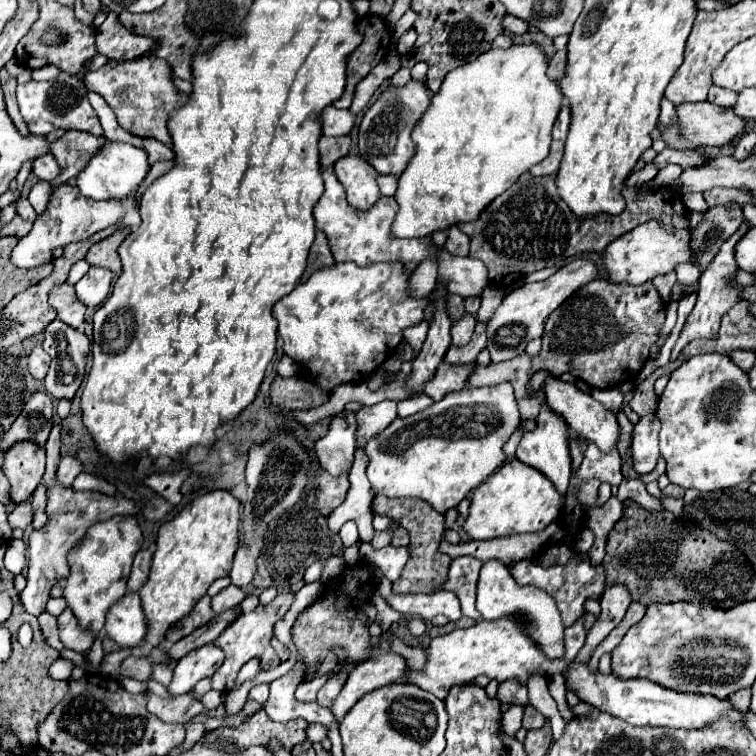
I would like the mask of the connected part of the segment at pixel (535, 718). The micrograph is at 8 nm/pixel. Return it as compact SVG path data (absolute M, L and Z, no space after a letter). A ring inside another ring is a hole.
M526 706L526 712L524 712L524 728L526 730L536 730L536 728L542 728L546 724L546 718L534 708L534 706Z

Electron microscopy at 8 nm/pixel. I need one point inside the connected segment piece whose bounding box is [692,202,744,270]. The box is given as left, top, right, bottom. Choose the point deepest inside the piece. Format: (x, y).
(719, 224)

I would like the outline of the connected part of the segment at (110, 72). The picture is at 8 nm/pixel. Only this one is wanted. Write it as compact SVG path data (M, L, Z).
M142 56L136 60L108 60L96 72L86 72L86 88L96 94L102 94L110 108L116 112L118 122L124 130L140 138L156 138L168 148L172 146L172 138L166 128L168 114L186 104L188 96L178 92L172 84L172 70L168 62L156 56Z

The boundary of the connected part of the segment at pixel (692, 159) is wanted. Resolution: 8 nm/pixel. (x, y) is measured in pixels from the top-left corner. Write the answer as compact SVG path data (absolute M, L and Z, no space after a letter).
M666 148L664 152L660 152L654 160L654 164L658 168L664 168L668 166L670 162L682 166L682 170L688 170L688 168L700 168L700 166L706 166L710 162L710 156L704 156L700 150L672 150L672 148Z

